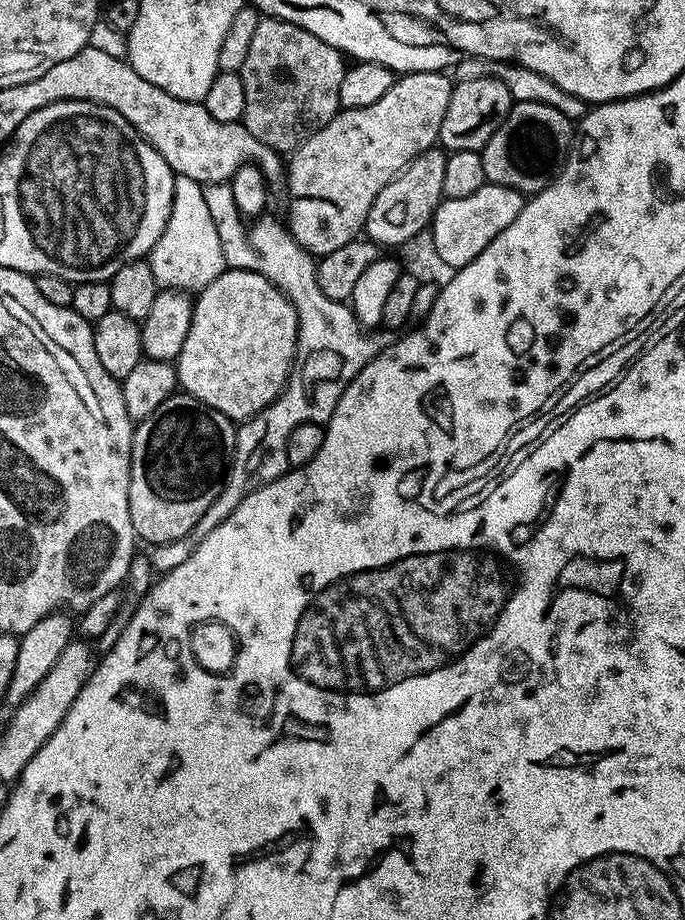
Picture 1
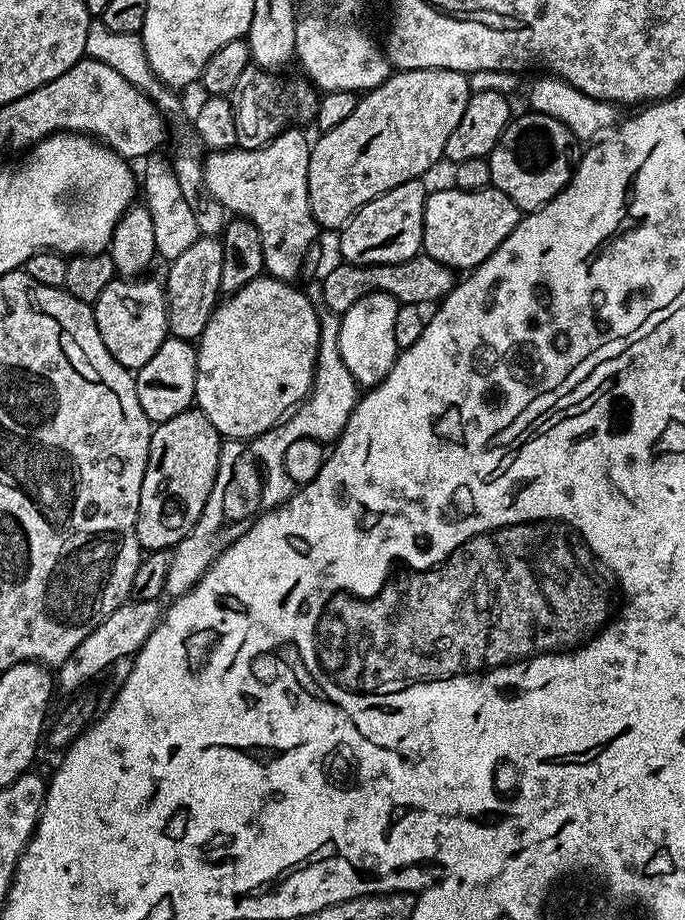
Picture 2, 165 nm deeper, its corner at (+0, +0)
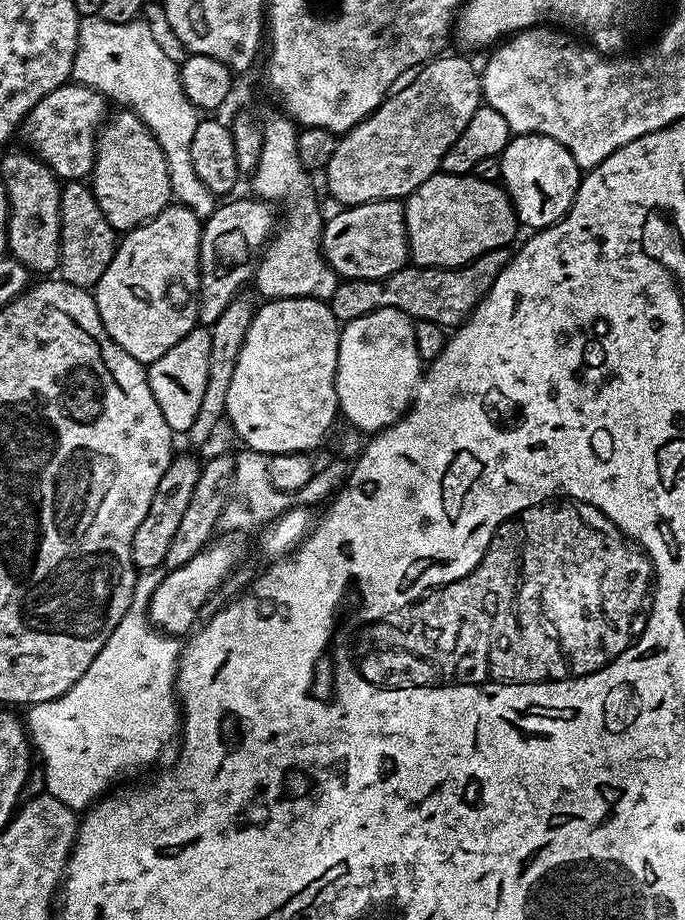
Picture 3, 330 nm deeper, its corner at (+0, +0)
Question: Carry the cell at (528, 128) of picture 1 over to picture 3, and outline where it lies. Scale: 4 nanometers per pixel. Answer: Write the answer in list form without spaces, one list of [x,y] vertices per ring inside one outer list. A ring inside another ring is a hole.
[[[537,132],[516,134],[504,147],[499,160],[502,187],[512,201],[517,221],[523,227],[525,224],[528,230],[549,228],[551,224],[556,224],[576,201],[582,170],[562,142]]]

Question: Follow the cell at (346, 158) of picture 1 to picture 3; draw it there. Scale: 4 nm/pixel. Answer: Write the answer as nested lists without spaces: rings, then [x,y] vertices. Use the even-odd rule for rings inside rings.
[[[441,54],[429,60],[407,83],[397,87],[388,99],[380,103],[372,111],[372,115],[358,122],[337,139],[334,155],[326,169],[328,192],[337,200],[337,205],[351,206],[375,200],[407,198],[412,195],[415,188],[422,186],[422,182],[426,182],[441,171],[440,163],[446,150],[454,146],[458,134],[466,130],[466,122],[474,118],[474,110],[482,106],[481,73],[474,70],[467,55],[448,55]]]

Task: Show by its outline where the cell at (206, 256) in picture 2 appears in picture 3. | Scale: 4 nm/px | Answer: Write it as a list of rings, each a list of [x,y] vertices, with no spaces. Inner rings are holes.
[[[259,198],[232,200],[221,203],[203,221],[200,230],[200,311],[201,325],[218,322],[222,310],[230,306],[235,296],[241,295],[244,283],[253,279],[257,263],[274,232],[272,212]]]

